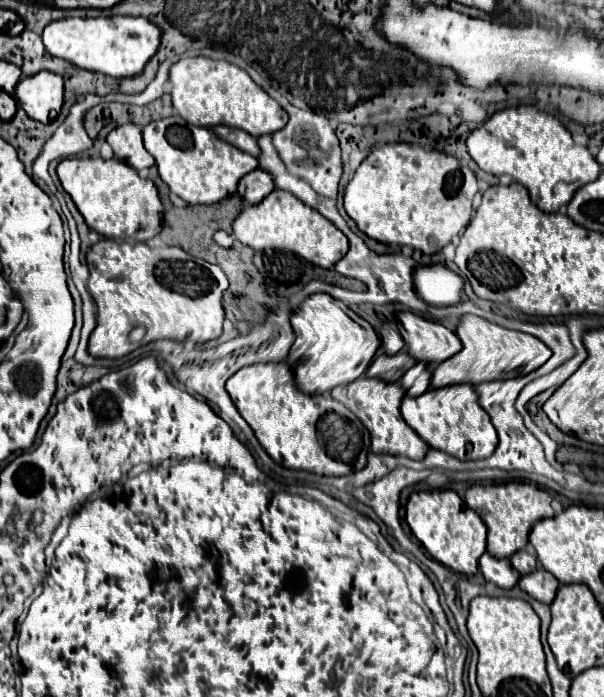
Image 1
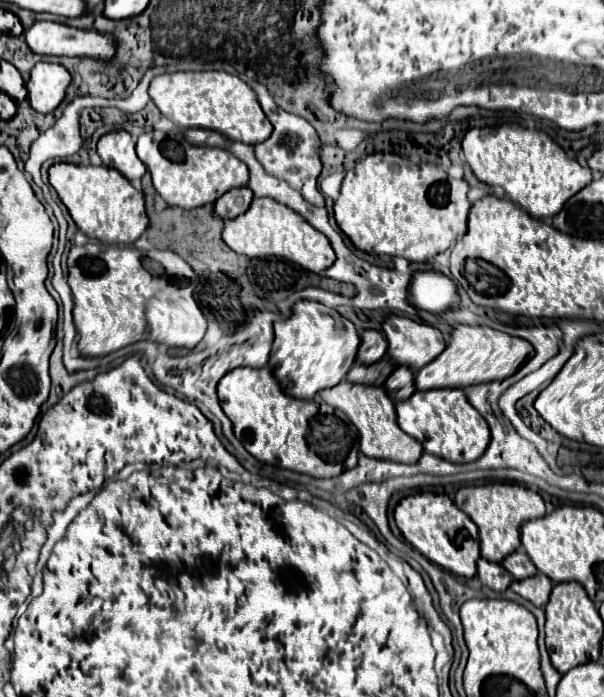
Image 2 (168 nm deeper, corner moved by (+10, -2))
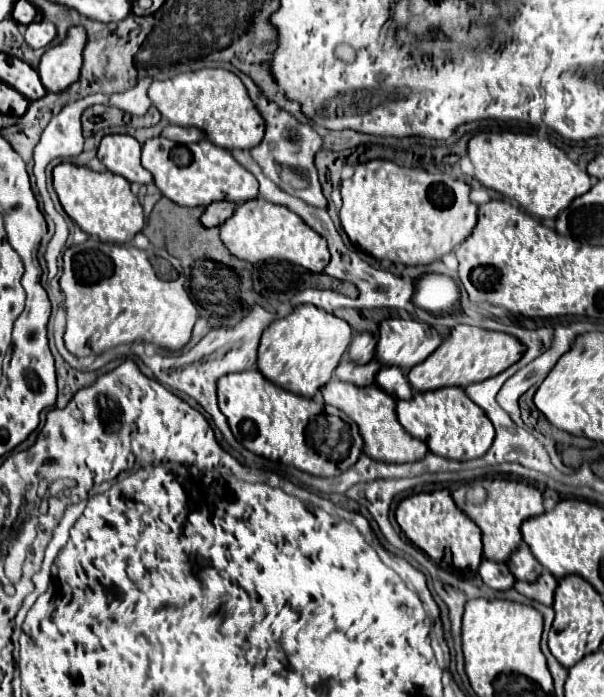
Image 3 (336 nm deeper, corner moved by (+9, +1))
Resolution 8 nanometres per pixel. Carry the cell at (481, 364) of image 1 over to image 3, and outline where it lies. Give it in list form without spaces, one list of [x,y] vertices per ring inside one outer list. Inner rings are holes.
[[[455,326],[447,340],[441,342],[441,346],[421,364],[411,368],[407,372],[407,380],[415,392],[427,392],[437,390],[445,386],[459,386],[465,388],[473,382],[487,380],[503,370],[507,370],[511,364],[515,364],[525,352],[525,346],[503,332],[491,332],[477,326]]]

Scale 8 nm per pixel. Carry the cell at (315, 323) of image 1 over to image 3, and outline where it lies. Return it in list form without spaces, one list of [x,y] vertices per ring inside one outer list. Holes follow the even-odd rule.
[[[301,304],[287,318],[271,322],[263,332],[257,350],[259,372],[267,376],[269,382],[293,394],[313,398],[317,390],[329,382],[349,342],[351,328],[345,320],[327,314],[311,304]]]

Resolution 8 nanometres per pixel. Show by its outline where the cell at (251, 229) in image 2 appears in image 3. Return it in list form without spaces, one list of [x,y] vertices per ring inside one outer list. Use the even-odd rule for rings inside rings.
[[[253,198],[237,204],[233,216],[221,226],[221,240],[233,256],[247,262],[275,258],[299,264],[311,272],[323,272],[331,258],[327,242],[315,230],[311,230],[297,214],[263,198]]]

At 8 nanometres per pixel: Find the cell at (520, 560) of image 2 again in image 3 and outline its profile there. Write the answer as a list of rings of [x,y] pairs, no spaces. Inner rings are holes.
[[[525,542],[511,554],[507,566],[511,568],[513,576],[517,580],[523,580],[523,582],[535,582],[539,578],[541,570],[543,570],[541,564],[535,560],[535,556],[531,554],[531,550],[529,550],[529,546]]]

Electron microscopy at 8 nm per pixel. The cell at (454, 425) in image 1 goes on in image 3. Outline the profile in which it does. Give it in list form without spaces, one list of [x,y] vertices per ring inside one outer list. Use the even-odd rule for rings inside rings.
[[[439,388],[431,392],[417,392],[407,402],[397,402],[397,418],[401,426],[423,440],[429,450],[449,460],[473,460],[483,456],[495,438],[495,428],[485,412],[467,398],[463,388]]]

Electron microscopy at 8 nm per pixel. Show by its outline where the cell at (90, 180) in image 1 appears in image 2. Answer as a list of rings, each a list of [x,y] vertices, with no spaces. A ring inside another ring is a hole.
[[[54,163],[50,167],[50,185],[58,191],[62,203],[66,205],[70,217],[78,229],[90,239],[98,239],[108,245],[132,245],[148,227],[144,195],[136,191],[126,177],[110,167],[94,165],[74,165],[74,163]]]

